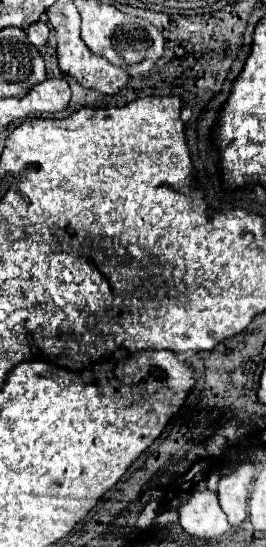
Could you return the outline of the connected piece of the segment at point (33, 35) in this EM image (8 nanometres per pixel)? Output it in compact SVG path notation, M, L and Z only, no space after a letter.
M39 20L27 28L27 38L33 46L43 46L47 42L47 36L49 36L49 26L43 20Z

